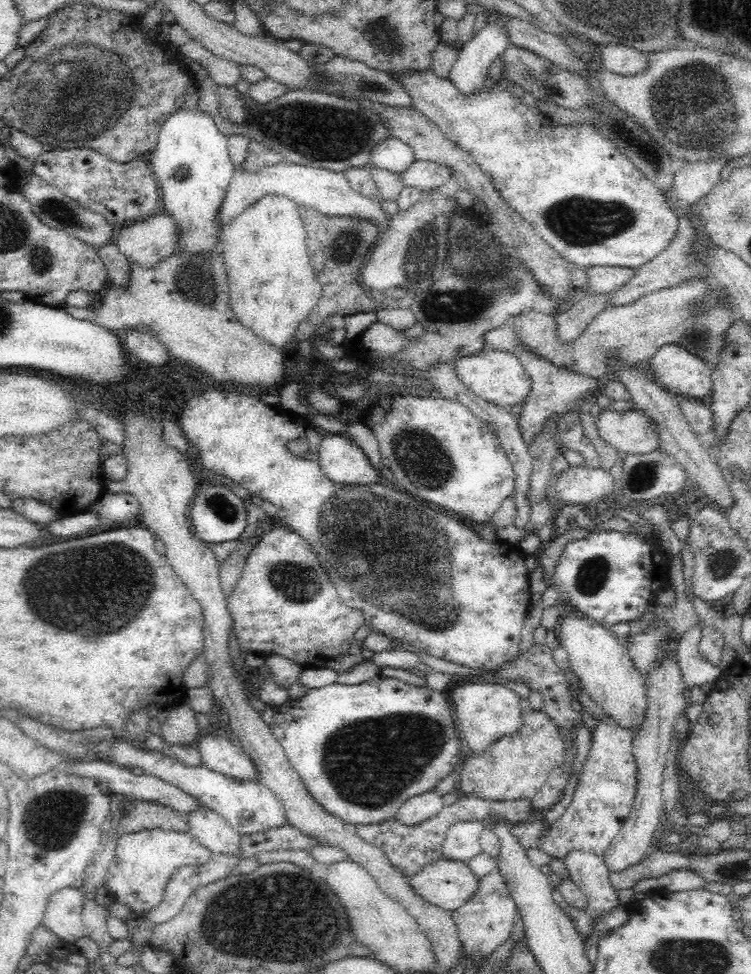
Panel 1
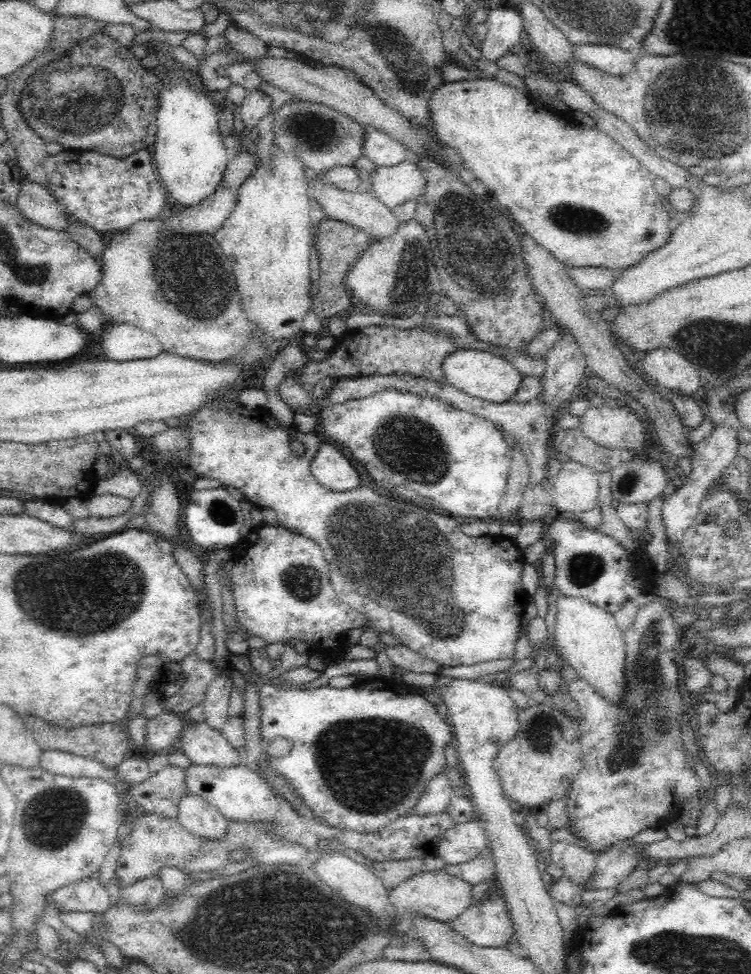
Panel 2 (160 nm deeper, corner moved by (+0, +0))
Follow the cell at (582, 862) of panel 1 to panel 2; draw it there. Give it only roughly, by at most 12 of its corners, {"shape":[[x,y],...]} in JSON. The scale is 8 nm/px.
{"shape":[[553,842],[552,863],[582,887],[592,880],[598,853]]}

